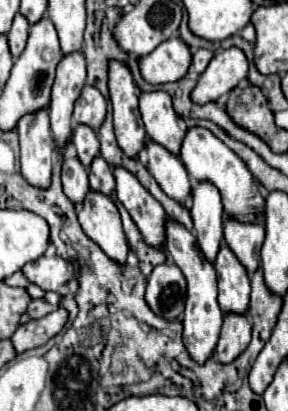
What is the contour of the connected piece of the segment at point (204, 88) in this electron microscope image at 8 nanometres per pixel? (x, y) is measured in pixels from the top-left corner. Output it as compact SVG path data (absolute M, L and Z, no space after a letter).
M239 48L219 50L201 78L197 80L195 88L191 90L191 98L195 104L215 102L219 96L231 92L241 80L247 78L247 58Z

